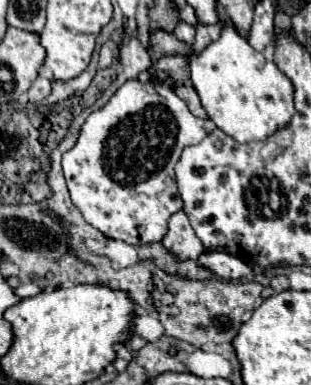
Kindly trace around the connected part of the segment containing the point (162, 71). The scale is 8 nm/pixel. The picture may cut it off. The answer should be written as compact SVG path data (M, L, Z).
M165 56L159 62L155 62L149 70L159 76L159 82L165 82L165 78L171 76L177 86L179 84L191 84L191 80L189 80L189 64L187 64L185 58Z

